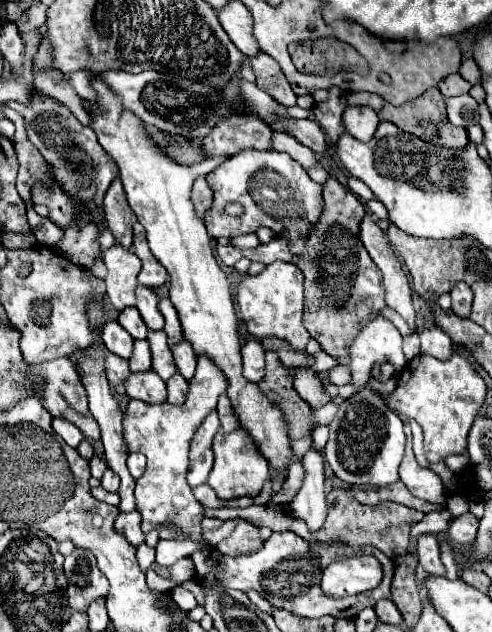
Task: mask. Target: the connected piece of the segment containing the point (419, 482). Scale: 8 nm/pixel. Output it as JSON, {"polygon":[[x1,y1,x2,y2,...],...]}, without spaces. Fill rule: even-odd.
{"polygon":[[404,427,404,431,406,431,406,453,400,465,400,481,408,487,412,495,422,497,430,503,444,503,442,479,434,471,418,465,412,453,412,431,408,427]]}

